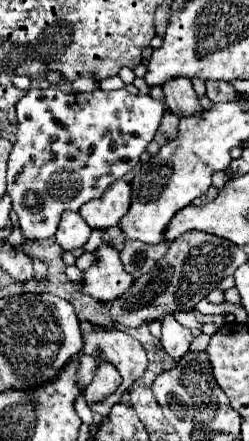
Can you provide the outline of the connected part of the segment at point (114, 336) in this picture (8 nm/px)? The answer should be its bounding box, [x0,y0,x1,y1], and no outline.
[82,328,148,418]

